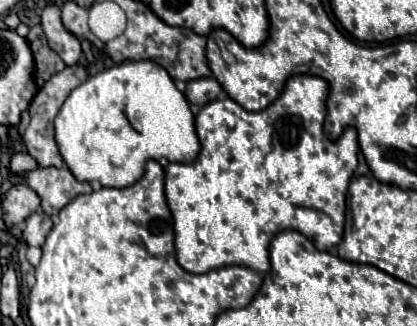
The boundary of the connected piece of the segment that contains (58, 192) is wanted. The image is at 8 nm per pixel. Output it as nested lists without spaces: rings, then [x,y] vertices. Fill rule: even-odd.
[[[36,168],[26,174],[26,182],[40,196],[48,216],[56,216],[76,196],[92,192],[90,184],[78,182],[68,168]]]

